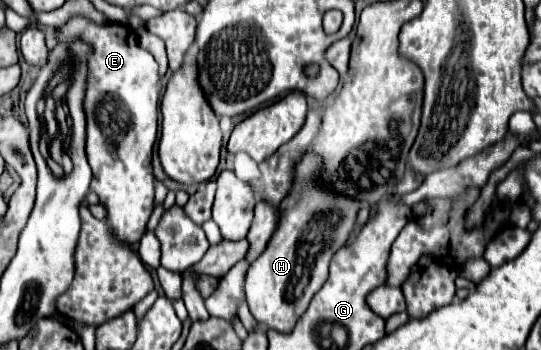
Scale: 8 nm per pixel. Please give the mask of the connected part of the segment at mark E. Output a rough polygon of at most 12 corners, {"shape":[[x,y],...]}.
{"shape":[[73,16],[91,46],[93,192],[135,244],[153,212],[159,72],[137,34]]}

